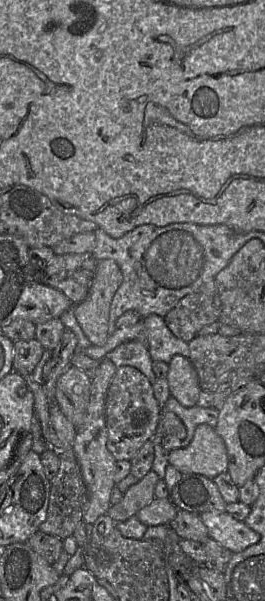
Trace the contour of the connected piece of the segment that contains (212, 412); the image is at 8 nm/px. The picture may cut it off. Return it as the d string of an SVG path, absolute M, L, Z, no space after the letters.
M172 396L166 401L163 411L171 411L183 421L186 427L186 438L181 443L182 448L189 446L198 425L208 424L215 428L219 416L219 410L215 407L184 407Z

